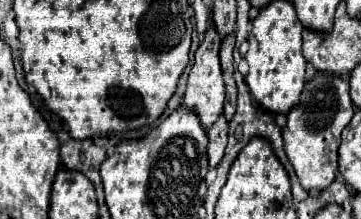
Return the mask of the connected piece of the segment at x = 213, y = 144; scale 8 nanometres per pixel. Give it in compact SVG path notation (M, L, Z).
M220 116L218 122L208 130L208 166L210 168L216 168L218 162L222 160L226 138L228 138L228 122L224 116Z

